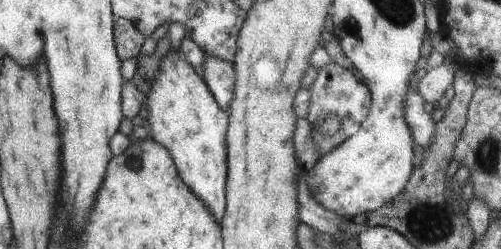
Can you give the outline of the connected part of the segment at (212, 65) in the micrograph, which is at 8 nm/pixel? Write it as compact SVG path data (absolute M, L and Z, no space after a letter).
M204 56L202 76L222 110L228 112L228 106L234 98L236 73L234 64L224 62L224 58Z

